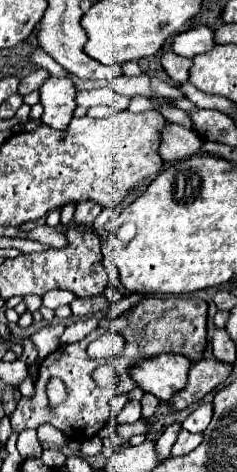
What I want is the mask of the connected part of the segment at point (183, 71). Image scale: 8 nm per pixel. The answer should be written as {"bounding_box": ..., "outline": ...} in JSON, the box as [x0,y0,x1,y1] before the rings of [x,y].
{"bounding_box":[160,49,192,83],"outline":[[[166,49],[160,57],[162,67],[166,69],[166,73],[176,81],[176,83],[184,83],[188,81],[188,69],[192,65],[192,59],[186,57],[178,57],[174,53],[170,53],[170,49]]]}

